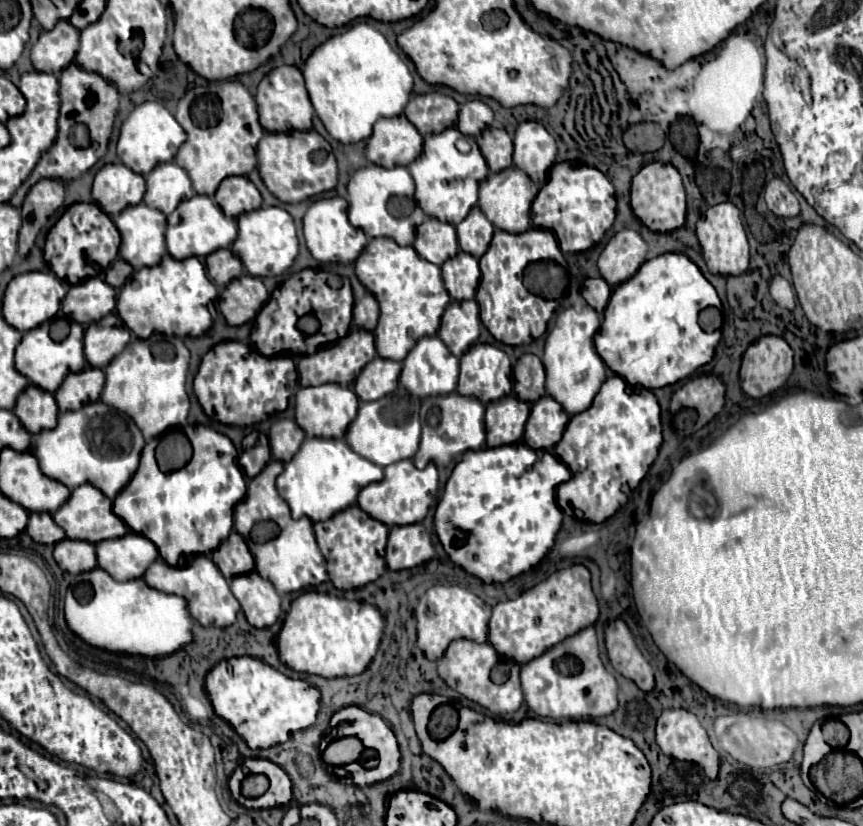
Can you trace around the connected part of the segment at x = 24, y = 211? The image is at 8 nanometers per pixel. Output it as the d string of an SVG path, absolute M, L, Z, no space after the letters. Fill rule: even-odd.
M41 179L27 193L21 207L21 215L23 215L23 227L19 237L21 257L29 253L39 229L63 205L63 199L65 199L65 187L59 179Z

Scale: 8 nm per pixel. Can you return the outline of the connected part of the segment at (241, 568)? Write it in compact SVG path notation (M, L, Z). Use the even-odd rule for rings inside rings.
M235 531L213 551L213 561L227 581L255 569L253 555L249 553L243 537Z

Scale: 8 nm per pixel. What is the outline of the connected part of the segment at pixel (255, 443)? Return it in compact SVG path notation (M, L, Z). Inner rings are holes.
M253 431L243 439L243 453L239 455L239 465L247 477L255 477L271 459L269 439L265 433Z

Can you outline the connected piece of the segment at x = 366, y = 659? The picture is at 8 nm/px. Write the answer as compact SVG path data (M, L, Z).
M307 591L293 599L283 621L277 637L279 659L299 673L313 673L327 679L359 675L377 653L383 625L383 615L373 605Z

